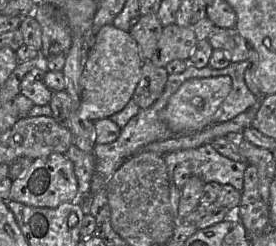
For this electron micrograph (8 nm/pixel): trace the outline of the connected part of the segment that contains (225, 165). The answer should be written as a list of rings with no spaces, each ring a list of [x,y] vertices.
[[[211,144],[194,149],[173,151],[164,158],[169,178],[170,203],[176,227],[183,222],[178,212],[182,191],[174,183],[174,170],[182,162],[189,162],[192,175],[199,177],[205,183],[229,184],[240,192],[243,190],[244,172],[248,163],[237,162],[223,156]]]

